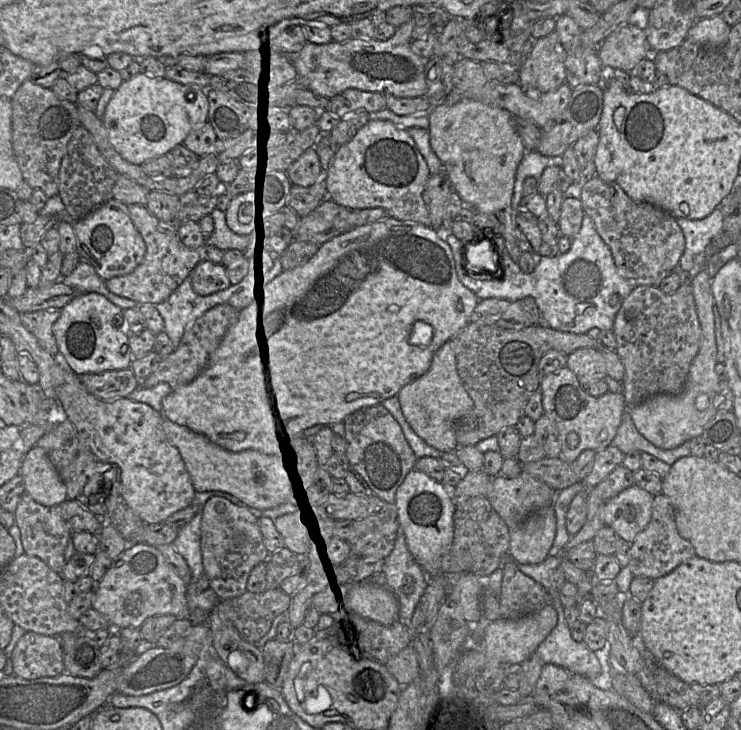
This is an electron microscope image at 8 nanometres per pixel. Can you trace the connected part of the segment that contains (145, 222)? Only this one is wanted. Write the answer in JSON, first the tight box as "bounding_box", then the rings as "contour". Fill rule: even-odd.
{"bounding_box":[105,203,226,304],"contour":[[[141,203],[127,204],[127,208],[134,226],[145,242],[146,252],[132,273],[105,280],[106,287],[116,295],[137,303],[158,304],[166,300],[203,259],[222,263],[226,251],[209,245],[189,248],[180,241],[173,221],[159,220]]]}

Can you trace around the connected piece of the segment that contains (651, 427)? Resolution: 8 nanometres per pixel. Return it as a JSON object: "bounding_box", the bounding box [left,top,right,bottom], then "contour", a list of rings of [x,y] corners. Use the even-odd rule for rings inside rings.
{"bounding_box":[629,268,723,450],"contour":[[[703,268],[690,279],[701,325],[701,344],[691,362],[683,391],[679,394],[655,394],[634,408],[629,408],[637,430],[655,446],[664,450],[674,449],[688,440],[701,436],[723,400],[720,381],[715,372],[717,345],[713,311],[715,299],[712,292],[714,277],[715,275],[711,276],[706,268]]]}

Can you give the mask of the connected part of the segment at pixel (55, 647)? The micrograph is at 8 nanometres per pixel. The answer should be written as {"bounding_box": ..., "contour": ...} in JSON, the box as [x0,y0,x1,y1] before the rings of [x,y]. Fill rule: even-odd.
{"bounding_box":[12,631,64,680],"contour":[[[26,631],[12,652],[13,674],[27,680],[56,677],[64,672],[60,638]]]}

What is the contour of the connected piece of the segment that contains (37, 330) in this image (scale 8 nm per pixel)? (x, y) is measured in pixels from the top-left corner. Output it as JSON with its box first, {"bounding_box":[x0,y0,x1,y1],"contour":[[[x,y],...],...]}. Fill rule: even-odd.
{"bounding_box":[20,308,61,356],"contour":[[[58,308],[20,313],[21,321],[25,327],[52,356],[58,353],[58,346],[52,328],[55,321],[59,318],[60,313],[61,309]]]}

